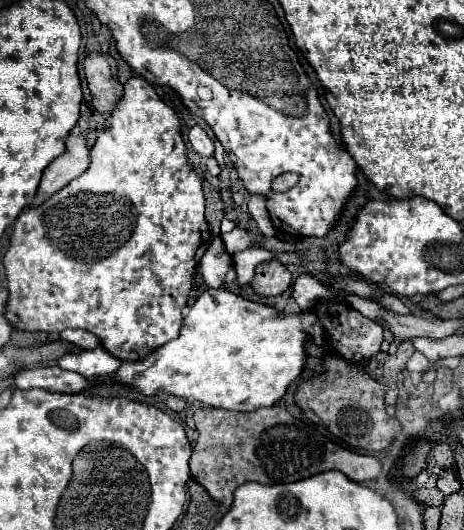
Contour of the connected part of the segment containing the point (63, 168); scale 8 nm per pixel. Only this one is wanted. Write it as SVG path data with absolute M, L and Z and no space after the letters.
M75 126L71 136L65 142L67 150L61 154L61 158L55 158L43 174L41 186L37 188L37 194L31 202L31 206L43 204L47 198L51 198L55 192L59 192L63 186L67 186L71 180L81 176L89 166L89 148L85 146L85 138L79 134L79 128Z

